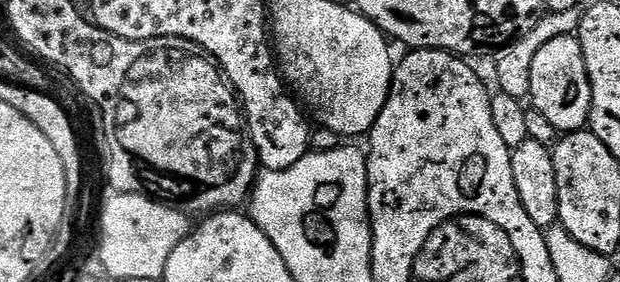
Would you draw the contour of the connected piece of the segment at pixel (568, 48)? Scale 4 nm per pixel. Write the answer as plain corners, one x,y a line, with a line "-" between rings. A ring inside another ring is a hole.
574,35
556,37
548,41
540,53
536,53
530,70
528,99
534,102
531,103
533,110
544,113
544,117
548,117
548,121
552,121
560,133
581,131
589,124
592,89
584,65
584,53

